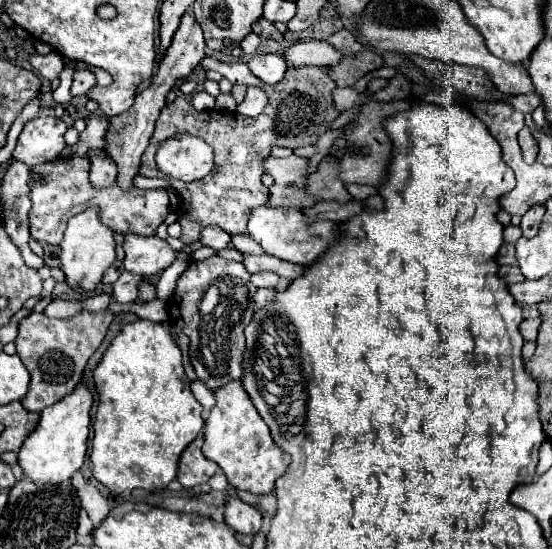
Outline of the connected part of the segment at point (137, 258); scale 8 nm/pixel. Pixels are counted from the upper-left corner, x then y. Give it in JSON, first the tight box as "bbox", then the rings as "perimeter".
{"bbox":[122,235,176,277],"perimeter":[[[126,235],[124,251],[126,251],[126,259],[122,261],[124,267],[130,273],[142,277],[162,273],[176,259],[176,251],[172,251],[172,247],[156,235],[152,237]]]}

